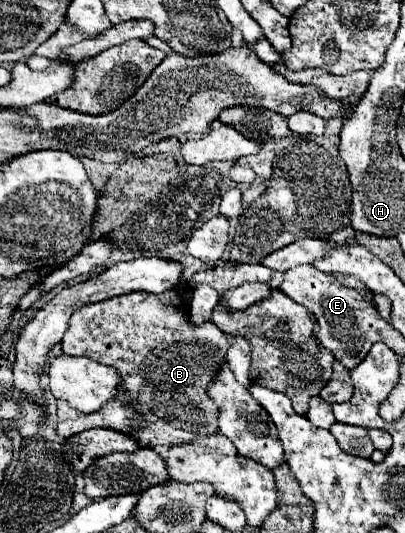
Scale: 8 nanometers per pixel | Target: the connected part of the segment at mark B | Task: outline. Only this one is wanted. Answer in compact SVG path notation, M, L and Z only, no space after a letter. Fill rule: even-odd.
M178 286L162 294L132 292L126 296L114 296L98 304L88 304L72 314L70 328L62 338L64 354L86 356L106 366L112 366L122 376L122 392L130 396L130 404L122 404L122 400L110 400L110 404L104 404L104 408L92 412L92 416L86 416L70 407L66 401L57 399L56 434L60 438L68 438L93 428L110 428L134 436L140 448L154 448L184 444L188 440L196 440L218 432L218 406L206 396L206 386L212 382L214 374L218 372L218 366L226 360L228 342L224 338L224 332L214 322L194 326L190 322L186 308L180 308L176 302L182 302Z

